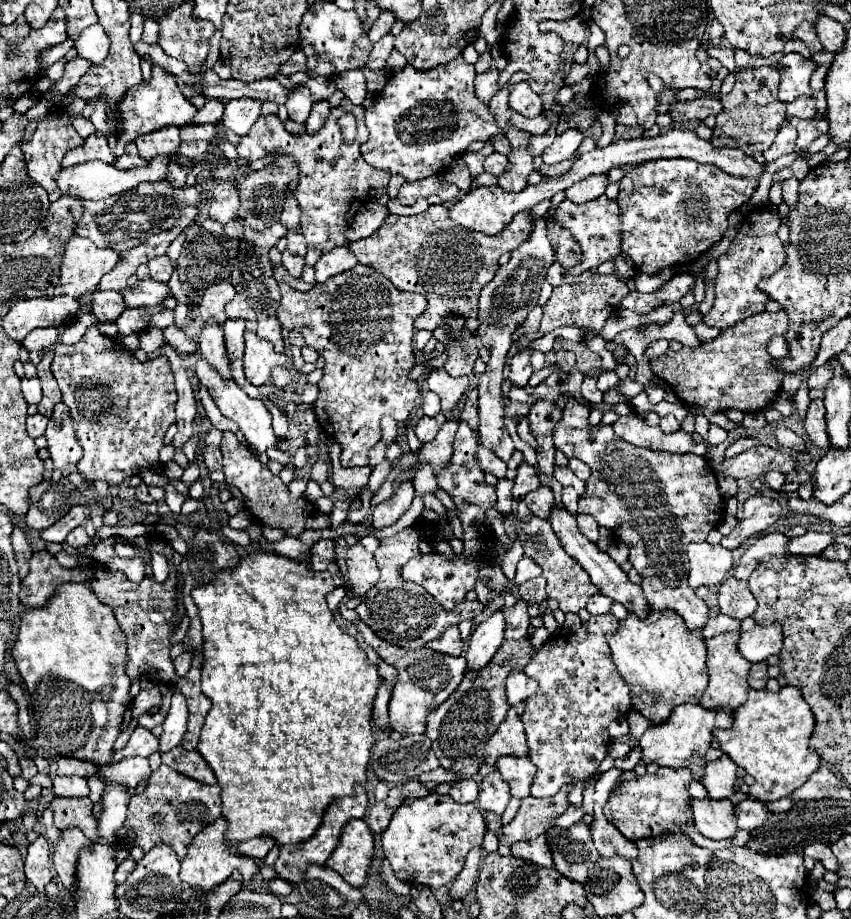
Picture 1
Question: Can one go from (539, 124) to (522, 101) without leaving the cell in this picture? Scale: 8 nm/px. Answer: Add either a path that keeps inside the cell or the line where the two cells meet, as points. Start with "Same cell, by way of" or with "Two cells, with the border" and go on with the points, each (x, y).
Two cells, with the border (510, 109), (514, 110), (515, 112), (521, 113), (522, 115), (528, 116), (529, 118), (534, 118), (538, 115), (543, 114)

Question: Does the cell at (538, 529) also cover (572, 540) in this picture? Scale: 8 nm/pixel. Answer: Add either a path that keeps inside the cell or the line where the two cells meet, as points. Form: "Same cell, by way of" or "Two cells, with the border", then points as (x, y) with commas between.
Two cells, with the border (549, 521), (558, 539), (560, 539), (560, 543), (564, 546), (566, 553), (578, 561), (582, 569), (586, 571), (592, 583), (598, 588), (598, 593)

